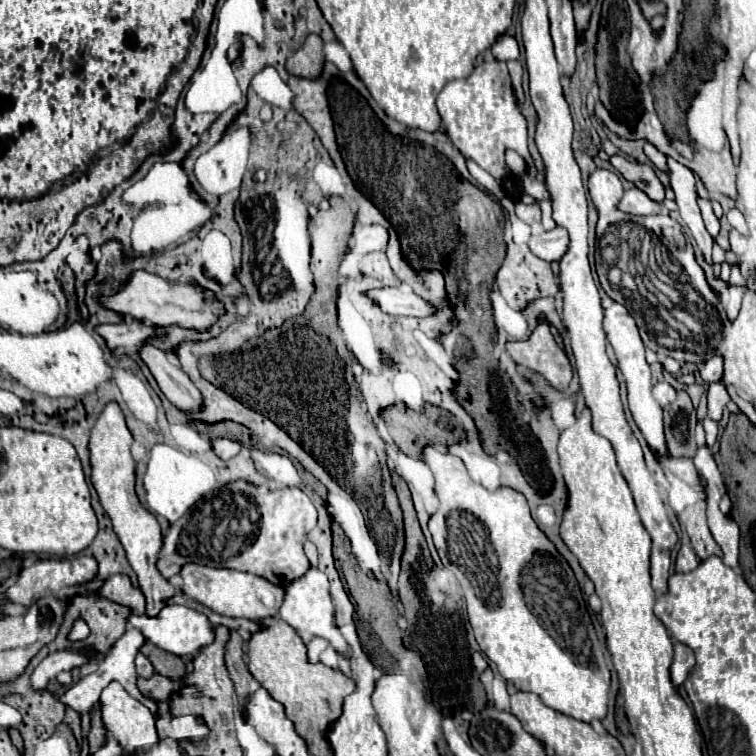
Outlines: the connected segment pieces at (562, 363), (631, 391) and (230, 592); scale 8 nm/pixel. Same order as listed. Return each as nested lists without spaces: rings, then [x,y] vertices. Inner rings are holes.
[[[545,321],[539,323],[539,327],[531,333],[527,341],[517,341],[507,345],[509,355],[515,363],[529,367],[537,371],[541,377],[551,381],[551,385],[559,391],[567,389],[573,377],[571,363],[563,351],[563,347],[557,345],[549,325]]]
[[[613,303],[609,309],[605,309],[605,319],[603,319],[603,327],[605,327],[605,333],[607,333],[607,339],[611,341],[613,349],[615,349],[615,355],[619,359],[619,369],[625,377],[625,383],[627,383],[627,401],[629,401],[629,411],[635,419],[635,425],[641,429],[641,435],[645,437],[649,449],[657,455],[667,455],[665,451],[665,439],[663,435],[657,435],[657,401],[653,399],[651,395],[651,371],[649,371],[649,365],[645,361],[645,345],[639,337],[639,331],[637,331],[637,325],[633,321],[633,317],[629,315],[629,311],[619,305],[619,303]]]
[[[185,565],[181,571],[183,577],[183,593],[197,599],[205,607],[209,607],[215,613],[221,613],[225,617],[243,617],[251,621],[261,621],[267,617],[277,617],[279,607],[283,603],[283,587],[273,585],[271,581],[251,575],[251,573],[241,573],[235,569],[215,569],[215,567],[205,567],[205,565]]]

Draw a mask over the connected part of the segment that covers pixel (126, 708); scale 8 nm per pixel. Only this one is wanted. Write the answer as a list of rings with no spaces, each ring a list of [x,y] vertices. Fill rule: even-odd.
[[[111,683],[101,693],[101,711],[103,711],[103,723],[105,727],[115,735],[115,739],[121,743],[121,747],[131,755],[145,755],[153,749],[153,745],[159,743],[155,719],[151,711],[137,699],[133,699],[119,683]]]

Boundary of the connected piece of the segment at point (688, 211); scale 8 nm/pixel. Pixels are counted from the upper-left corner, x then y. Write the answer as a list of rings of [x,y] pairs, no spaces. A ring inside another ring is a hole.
[[[671,157],[667,159],[667,165],[669,165],[671,187],[675,191],[675,201],[679,205],[679,215],[681,215],[683,223],[687,225],[693,243],[701,249],[703,259],[711,265],[713,263],[711,261],[711,245],[713,245],[713,239],[707,233],[707,229],[703,225],[703,219],[701,219],[701,213],[699,213],[699,207],[697,207],[697,191],[695,191],[697,179],[695,179],[693,171],[689,171],[683,165],[679,165]]]

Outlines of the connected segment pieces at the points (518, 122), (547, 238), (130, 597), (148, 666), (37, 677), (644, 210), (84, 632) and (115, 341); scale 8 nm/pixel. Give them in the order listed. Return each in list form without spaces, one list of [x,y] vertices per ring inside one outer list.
[[[481,63],[471,77],[447,83],[437,97],[437,107],[447,137],[465,157],[471,157],[483,169],[507,169],[505,151],[513,149],[527,163],[528,176],[536,179],[537,169],[528,148],[527,121],[519,111],[507,63]]]
[[[555,227],[553,231],[533,235],[529,239],[529,249],[545,261],[557,261],[559,263],[569,249],[569,233],[563,227]]]
[[[127,575],[107,577],[99,589],[99,597],[125,605],[131,609],[131,613],[145,613],[145,597],[143,597],[141,589],[133,587],[133,583]]]
[[[139,653],[139,655],[137,655],[135,663],[137,663],[137,673],[139,673],[139,677],[149,679],[149,677],[153,677],[153,675],[155,675],[153,663],[151,663],[151,661],[149,661],[149,659],[147,659],[143,653]]]
[[[55,651],[49,657],[45,657],[37,669],[31,675],[31,687],[33,689],[45,689],[49,679],[59,675],[61,671],[71,671],[75,667],[81,667],[89,661],[87,655],[75,653],[75,651]]]
[[[633,187],[629,191],[625,191],[625,195],[617,207],[629,215],[655,215],[655,213],[663,211],[661,203],[649,201],[649,197],[645,197],[645,193],[641,193],[639,189],[633,189]]]
[[[75,621],[75,625],[73,625],[73,629],[71,629],[71,633],[69,633],[69,639],[71,641],[81,641],[81,639],[85,639],[89,635],[89,627],[87,627],[87,623],[85,621]]]
[[[123,319],[117,325],[99,325],[97,331],[113,351],[121,351],[123,347],[137,347],[143,341],[157,337],[157,329],[153,323],[149,323],[147,327],[143,321],[137,319]]]

